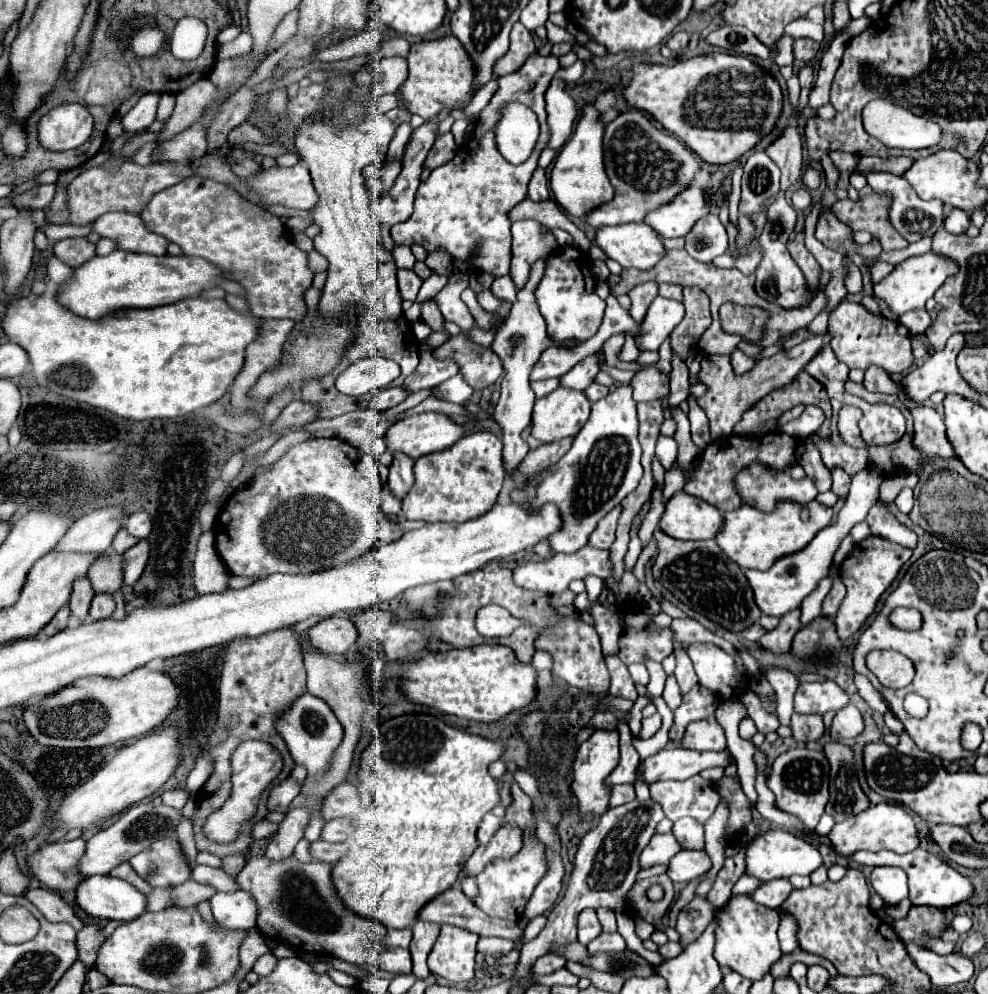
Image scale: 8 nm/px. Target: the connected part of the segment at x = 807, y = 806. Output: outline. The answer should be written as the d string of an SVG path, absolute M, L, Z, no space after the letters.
M790 748L772 762L766 778L766 786L774 792L776 796L774 804L778 806L778 810L796 816L804 828L814 830L828 802L828 772L830 772L830 764L824 752L808 750L808 748Z

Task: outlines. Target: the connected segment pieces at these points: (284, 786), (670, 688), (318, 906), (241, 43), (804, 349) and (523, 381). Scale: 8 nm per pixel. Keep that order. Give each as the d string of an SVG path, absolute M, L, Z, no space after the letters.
M286 778L276 788L272 788L270 800L268 800L268 810L270 812L282 812L282 814L286 814L290 802L298 796L298 792L300 792L300 786L292 778Z
M668 676L666 678L666 686L664 686L664 692L662 692L662 698L666 700L666 704L674 710L678 704L680 704L680 690L678 690L678 682L676 682L676 676Z
M256 856L256 858L246 860L246 866L236 876L236 882L238 882L240 890L246 890L256 898L256 902L258 902L258 930L264 936L268 936L270 940L294 942L296 946L292 946L292 948L296 948L296 950L298 948L302 950L302 946L298 946L298 944L304 944L304 952L324 952L328 956L346 960L346 962L356 964L356 966L376 964L386 972L412 974L412 958L408 949L380 944L378 938L386 934L386 928L378 922L370 922L368 918L356 916L350 910L346 910L346 906L342 906L342 902L336 898L336 892L332 888L330 870L332 870L332 866L326 862L300 864L300 862L296 862L294 856L290 856L284 862L270 862L264 856Z
M240 32L238 38L234 38L232 42L220 44L216 56L218 56L220 60L222 60L222 58L234 58L234 56L246 54L248 50L252 50L252 36L250 36L250 32Z
M828 332L820 334L820 336L812 336L812 338L804 340L802 344L798 344L790 350L782 350L782 352L770 356L770 358L758 360L754 364L754 368L748 370L742 376L734 374L734 370L730 368L730 358L728 356L704 356L702 370L700 370L700 382L708 386L708 392L706 392L706 396L702 396L698 400L698 404L708 414L712 440L717 441L732 436L734 426L742 420L742 414L746 410L750 410L756 402L760 402L772 390L794 382L794 378L800 372L806 370L808 362L828 344L830 344L830 334Z
M550 248L544 256L540 256L532 266L530 266L530 276L528 282L518 290L516 302L510 308L508 318L502 324L502 330L496 330L496 338L492 344L492 350L502 358L504 362L504 380L502 380L502 394L500 400L494 408L492 418L500 424L504 436L504 466L508 476L514 476L514 472L518 470L518 466L522 464L524 456L530 450L528 444L520 438L522 432L530 423L532 418L532 406L534 406L534 392L530 388L530 380L528 374L534 366L534 362L538 360L538 356L542 354L544 348L548 348L552 342L546 336L546 320L542 318L540 310L538 310L538 302L534 296L534 290L538 288L538 282L542 280L546 268L548 268L548 258L552 258L552 254L556 254L556 248Z

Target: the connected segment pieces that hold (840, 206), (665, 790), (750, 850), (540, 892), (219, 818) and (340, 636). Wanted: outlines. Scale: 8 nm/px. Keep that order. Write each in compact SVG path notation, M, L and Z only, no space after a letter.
M870 192L860 200L838 200L834 204L834 214L840 222L850 226L852 230L868 230L874 234L884 250L898 250L908 246L908 242L894 230L888 218L888 210L892 206L890 194Z
M694 776L688 780L652 782L650 796L658 800L666 818L670 818L672 822L684 816L706 822L720 802L714 784L704 780L702 776Z
M768 830L760 836L756 836L748 846L746 846L746 874L766 882L774 878L790 878L794 874L808 876L814 872L818 866L822 866L820 852L808 844L806 840L786 832L786 830Z
M540 822L538 826L538 836L546 842L548 846L548 862L550 862L550 870L546 874L546 878L542 878L542 882L534 888L532 892L532 898L528 900L526 904L526 910L522 914L522 918L518 920L520 926L526 926L532 918L540 916L540 914L546 914L556 898L558 898L558 892L560 892L560 882L564 878L564 866L560 862L560 838L554 836L554 830L546 824L546 822Z
M244 742L236 748L234 756L232 756L232 794L226 800L226 804L222 808L218 808L216 812L212 812L202 828L204 836L212 842L218 844L230 844L240 836L240 828L242 824L246 824L248 820L254 818L256 810L258 810L258 800L262 796L262 792L268 788L268 784L280 774L282 770L282 758L278 754L278 750L274 750L270 744L266 742Z
M332 616L320 620L308 630L308 640L314 650L322 654L344 654L354 648L358 630L346 616Z

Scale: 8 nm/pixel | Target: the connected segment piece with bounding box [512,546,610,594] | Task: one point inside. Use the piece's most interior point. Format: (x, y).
(552, 576)

